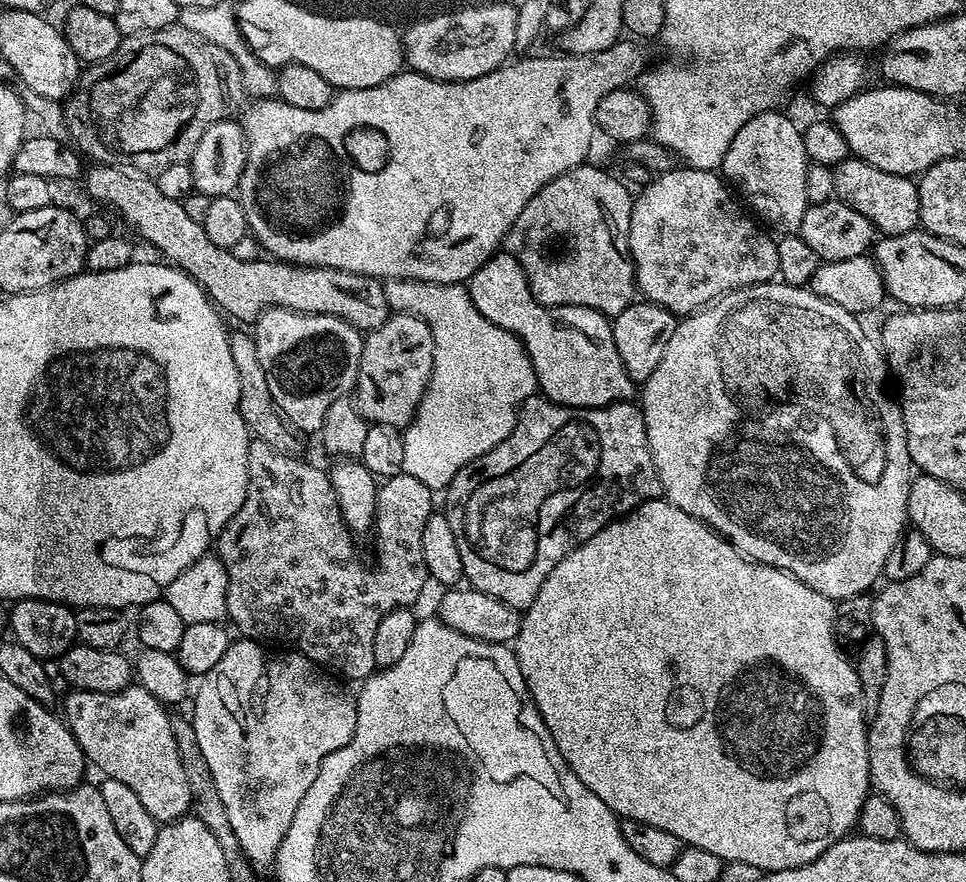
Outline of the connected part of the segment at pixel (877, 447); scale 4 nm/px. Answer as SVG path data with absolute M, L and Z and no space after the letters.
M769 282L727 292L707 308L701 308L677 323L674 334L670 334L670 342L666 342L662 362L658 362L654 374L643 381L644 397L638 400L648 427L652 461L668 503L707 524L741 556L789 572L795 580L810 586L810 590L818 590L818 594L833 602L865 595L868 587L883 577L886 558L890 558L890 550L894 550L909 523L908 495L914 479L900 406L893 393L892 396L888 393L890 369L886 357L877 341L864 333L860 323L852 313L842 310L842 306L818 298L808 286Z

